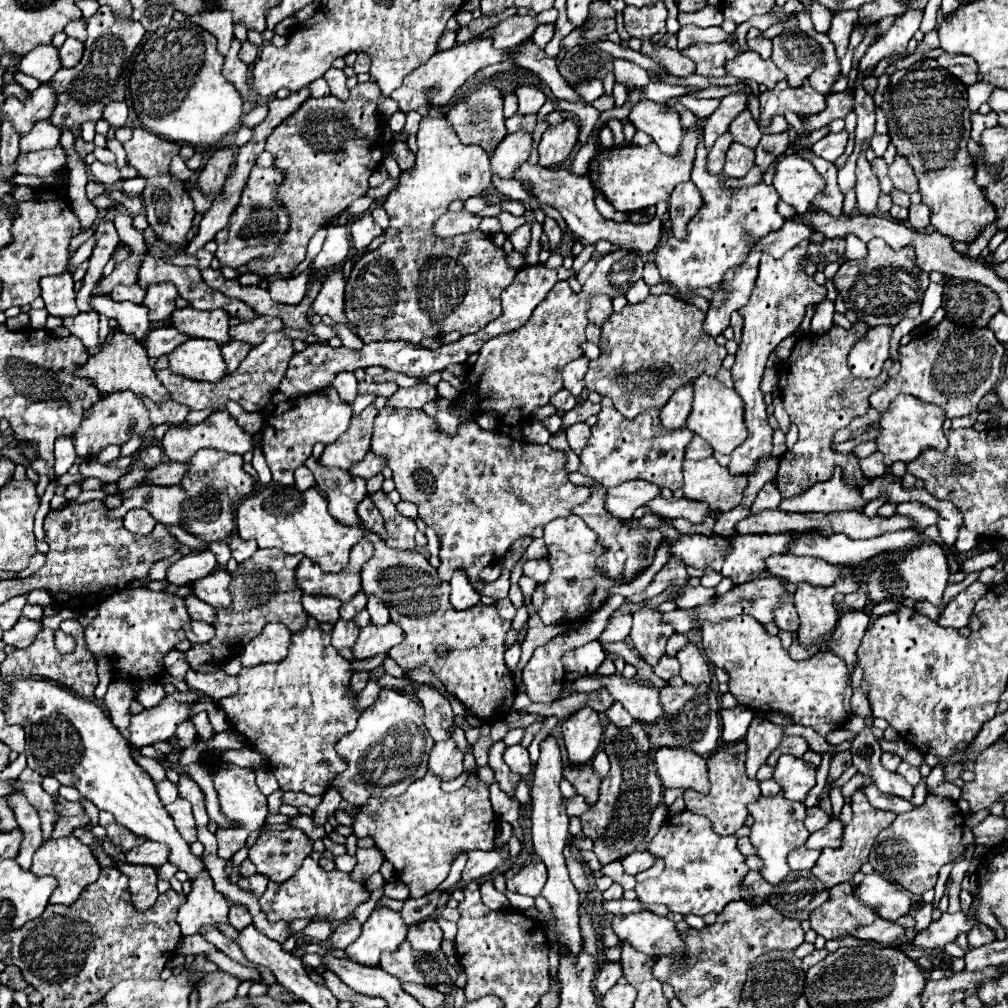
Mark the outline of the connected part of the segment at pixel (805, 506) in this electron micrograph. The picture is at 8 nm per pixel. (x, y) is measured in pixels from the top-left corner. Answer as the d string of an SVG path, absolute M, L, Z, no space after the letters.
M834 473L830 481L816 483L806 493L782 499L780 509L788 513L834 513L834 511L858 511L866 507L866 499L860 495L860 487L844 483L840 473Z

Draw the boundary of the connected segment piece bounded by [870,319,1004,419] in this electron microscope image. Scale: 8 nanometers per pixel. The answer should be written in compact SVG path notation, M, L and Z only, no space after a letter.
M942 319L936 327L900 347L898 361L898 375L890 377L884 387L870 397L870 407L882 413L898 393L908 393L922 403L938 405L948 419L954 419L976 411L978 401L996 387L1004 363L1004 347L988 327L956 327L952 321Z

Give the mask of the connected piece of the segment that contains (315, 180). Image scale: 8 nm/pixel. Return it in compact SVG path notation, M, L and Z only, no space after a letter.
M374 81L358 83L344 103L332 95L322 99L310 97L272 131L266 141L266 151L274 155L274 167L284 173L284 181L278 187L278 201L288 211L290 227L274 255L248 263L258 275L288 277L304 261L308 241L314 233L368 191L368 177L382 161L382 121L376 111L378 97L380 89Z

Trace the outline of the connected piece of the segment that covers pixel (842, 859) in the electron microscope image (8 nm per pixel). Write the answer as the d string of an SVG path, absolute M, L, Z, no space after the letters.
M858 789L852 795L852 809L854 809L854 819L850 821L850 825L844 827L844 837L842 837L842 847L840 849L824 849L820 853L820 859L816 861L816 865L810 869L812 875L816 875L816 879L820 879L824 883L824 887L834 887L838 883L844 881L852 881L854 873L860 871L860 867L868 861L868 853L874 845L876 835L888 827L892 823L892 819L896 817L892 811L882 811L882 809L874 809L868 799L864 797L864 793Z

